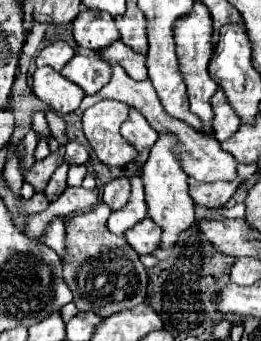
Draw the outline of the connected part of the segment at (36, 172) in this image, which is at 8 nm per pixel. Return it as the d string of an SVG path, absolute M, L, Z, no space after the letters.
M52 152L48 158L36 162L30 172L26 174L26 182L30 182L34 186L36 192L42 192L46 188L46 184L50 182L52 174L56 172L56 168L64 162L64 156L58 152Z

